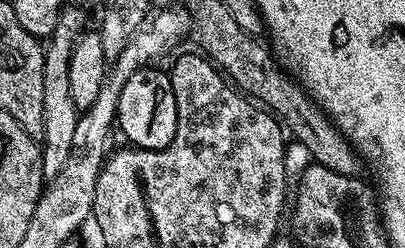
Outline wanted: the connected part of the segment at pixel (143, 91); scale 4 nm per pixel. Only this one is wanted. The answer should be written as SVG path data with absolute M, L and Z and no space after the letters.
M155 67L134 71L118 95L115 124L138 149L164 149L174 139L178 123L178 107L174 103L171 76Z

